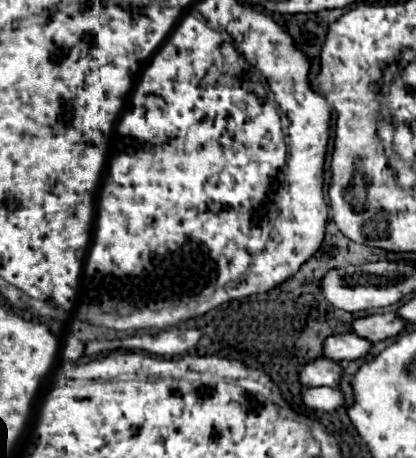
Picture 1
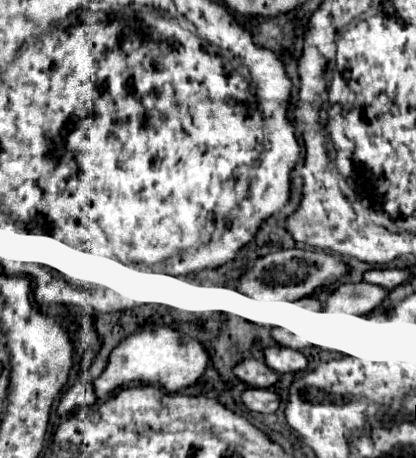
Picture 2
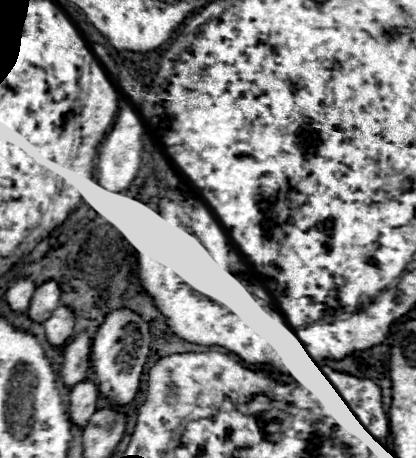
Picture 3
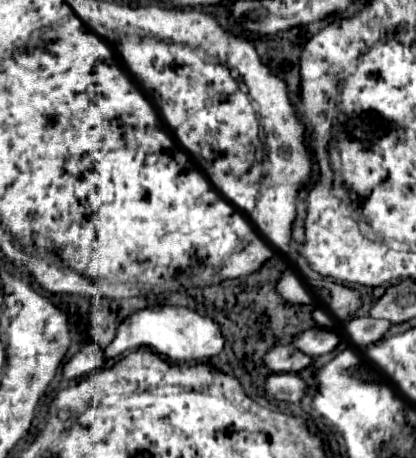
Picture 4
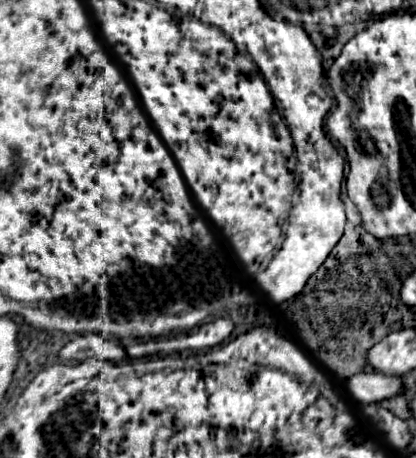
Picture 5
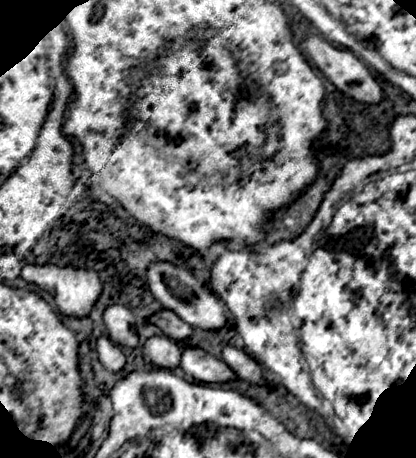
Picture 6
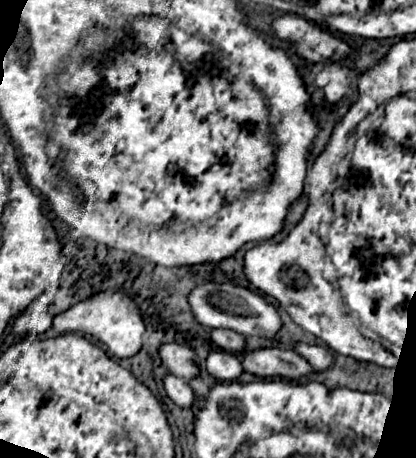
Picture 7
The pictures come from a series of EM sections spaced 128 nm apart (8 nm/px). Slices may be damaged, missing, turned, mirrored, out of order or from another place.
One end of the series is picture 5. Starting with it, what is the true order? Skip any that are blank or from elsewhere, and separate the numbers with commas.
5, 1, 3, 4, 2, 7, 6

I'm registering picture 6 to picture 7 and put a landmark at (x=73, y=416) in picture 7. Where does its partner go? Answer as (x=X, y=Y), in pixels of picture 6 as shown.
(x=17, y=359)

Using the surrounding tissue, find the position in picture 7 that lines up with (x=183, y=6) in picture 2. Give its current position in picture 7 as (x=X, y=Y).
(x=259, y=34)

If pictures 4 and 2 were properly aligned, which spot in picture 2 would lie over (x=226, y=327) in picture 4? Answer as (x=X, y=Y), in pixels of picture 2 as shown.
(x=216, y=345)

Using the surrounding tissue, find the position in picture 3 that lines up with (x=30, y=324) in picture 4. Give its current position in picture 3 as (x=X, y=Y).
(x=146, y=28)

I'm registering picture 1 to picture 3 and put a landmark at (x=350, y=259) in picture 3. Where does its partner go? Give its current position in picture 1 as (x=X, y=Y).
(x=186, y=71)

